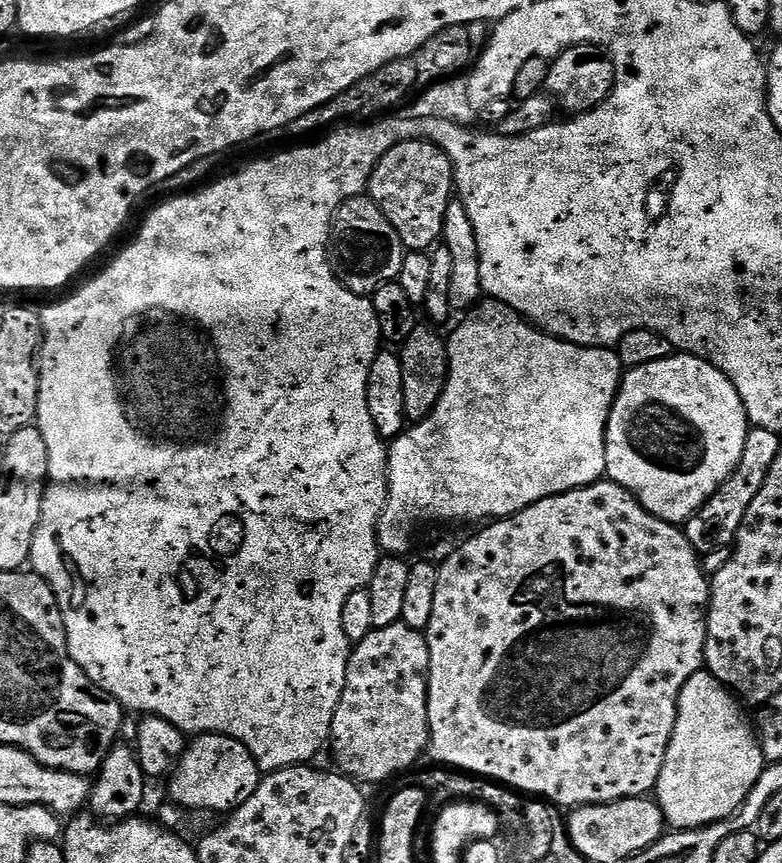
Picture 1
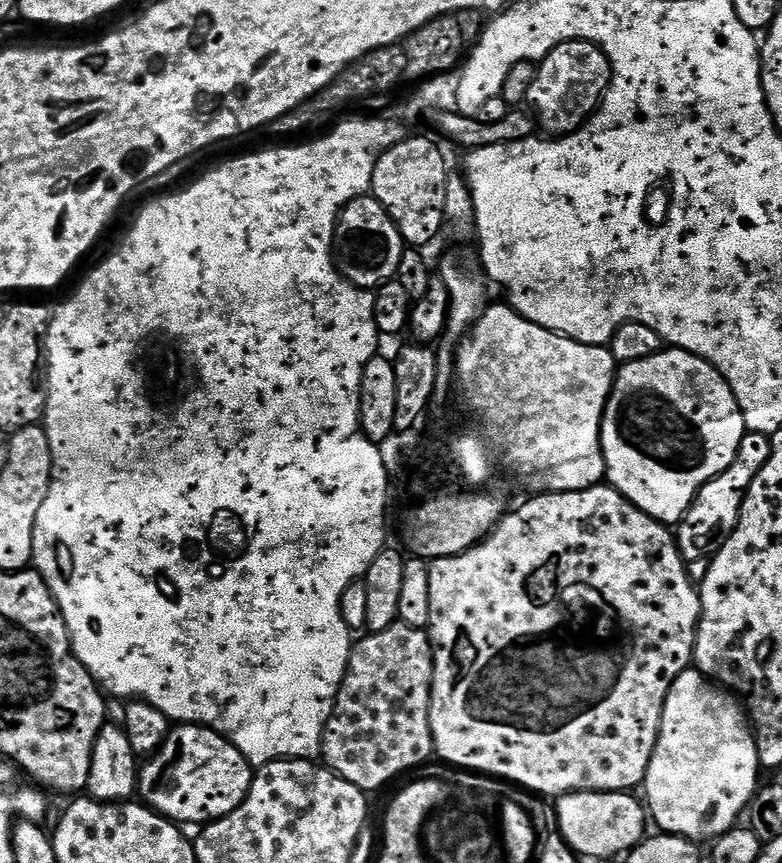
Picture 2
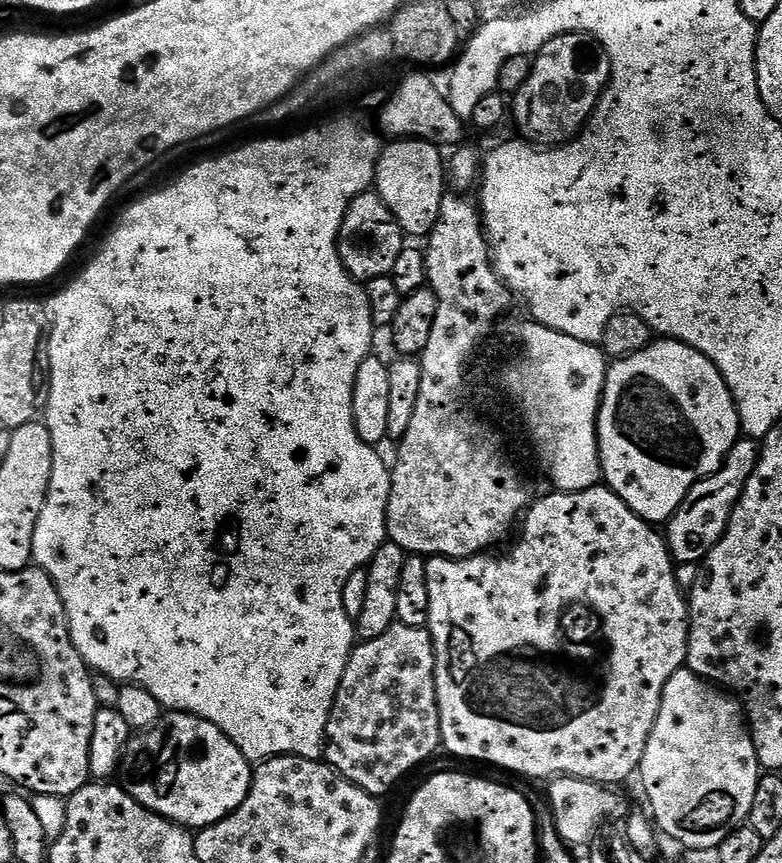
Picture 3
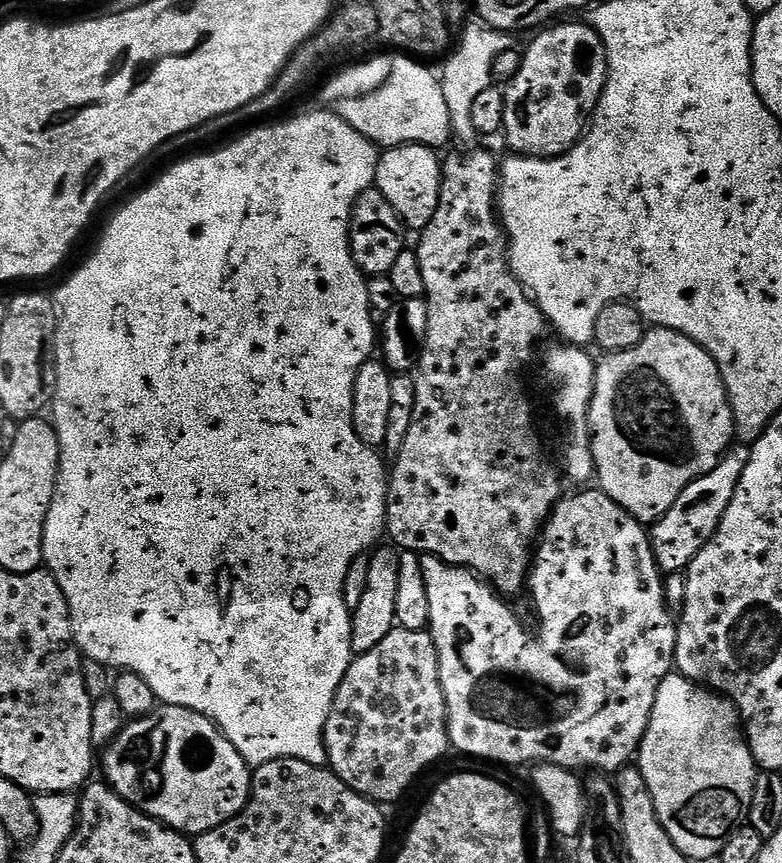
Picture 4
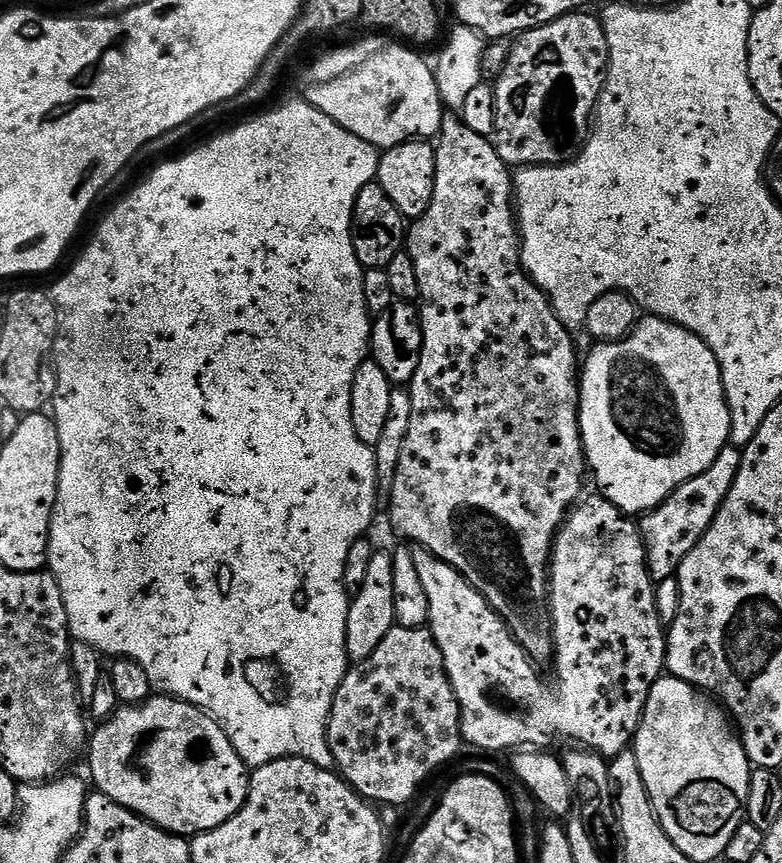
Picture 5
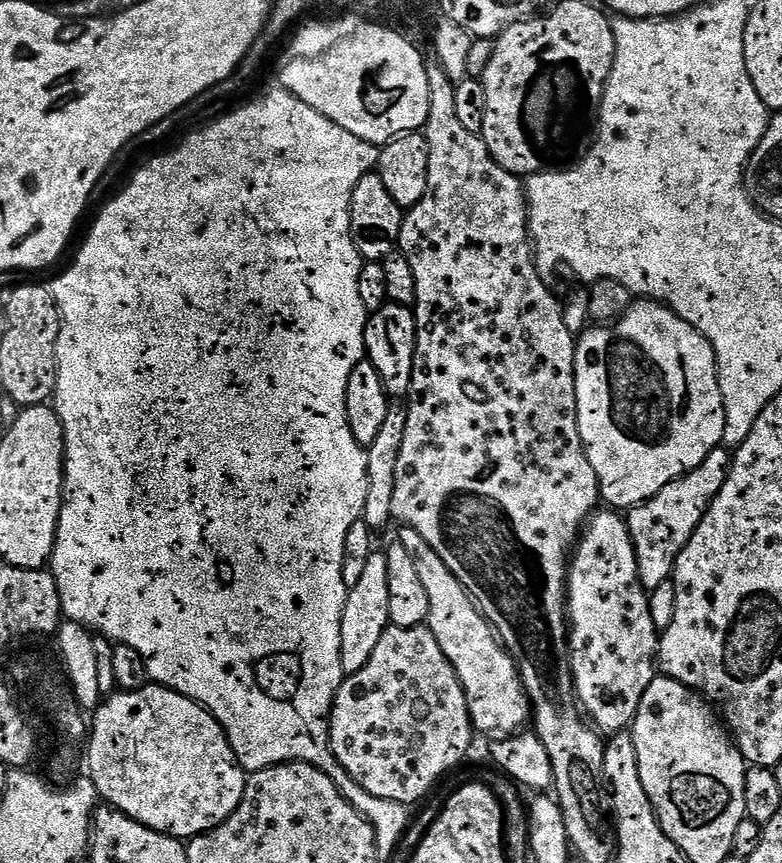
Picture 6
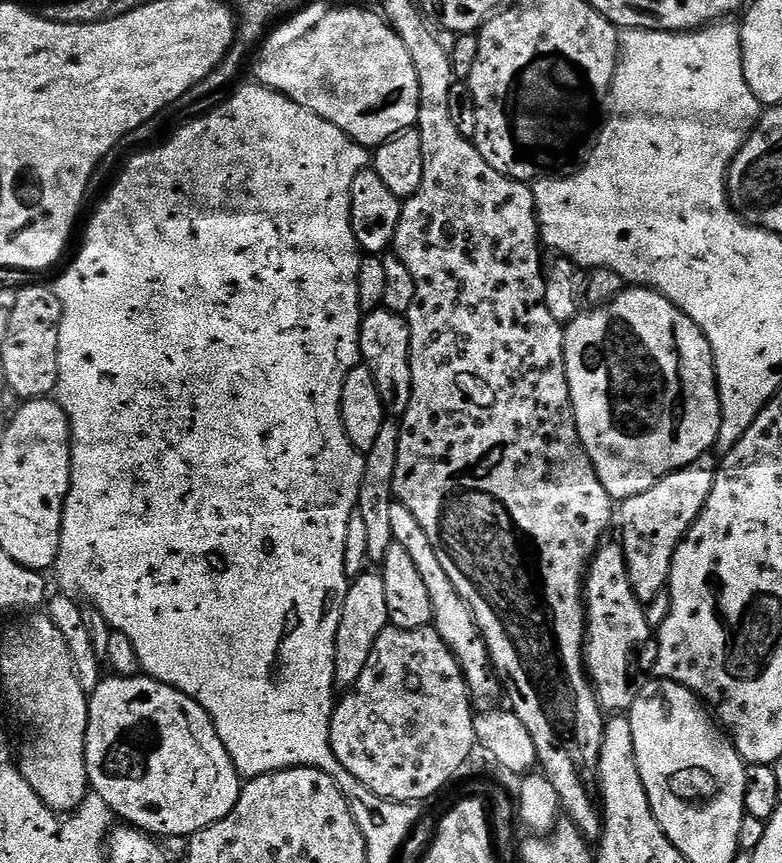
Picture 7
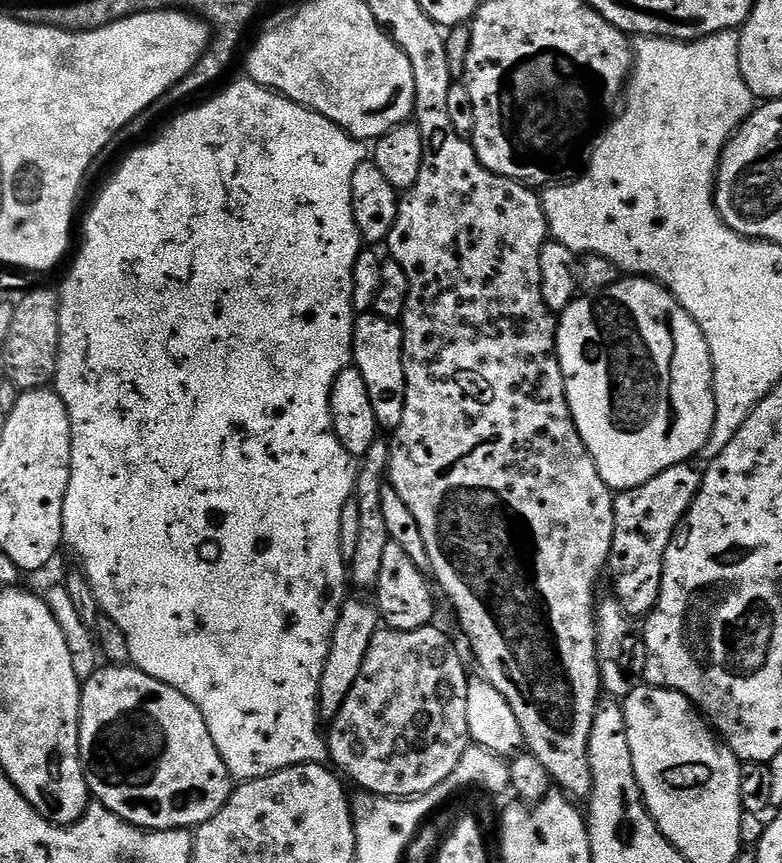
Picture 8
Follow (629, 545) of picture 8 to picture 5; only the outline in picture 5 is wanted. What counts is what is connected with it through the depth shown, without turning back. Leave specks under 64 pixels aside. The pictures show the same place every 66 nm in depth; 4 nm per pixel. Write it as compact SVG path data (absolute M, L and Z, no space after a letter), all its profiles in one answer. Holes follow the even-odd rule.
M735 446L724 448L722 454L714 458L714 466L710 466L710 470L702 470L698 478L690 478L690 482L678 486L678 490L674 490L674 494L670 494L670 498L666 498L662 506L639 517L640 537L644 539L648 569L653 581L661 582L660 580L668 580L671 576L673 579L679 573L686 554L690 554L690 550L698 546L702 534L706 534L710 522L714 522L726 494L730 494L730 486L734 486L740 454L741 449Z

